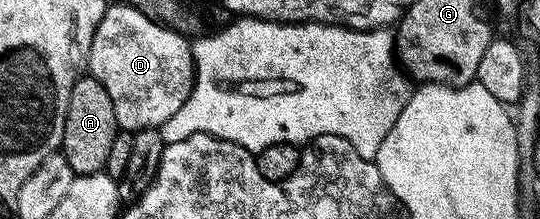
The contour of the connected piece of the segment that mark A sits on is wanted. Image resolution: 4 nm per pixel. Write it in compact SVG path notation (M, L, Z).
M89 74L79 76L72 86L72 98L68 102L64 138L60 149L64 158L68 158L68 166L72 166L75 176L87 176L105 169L108 152L119 131L116 110L112 110L112 98L108 98L108 90L100 86L95 76Z

